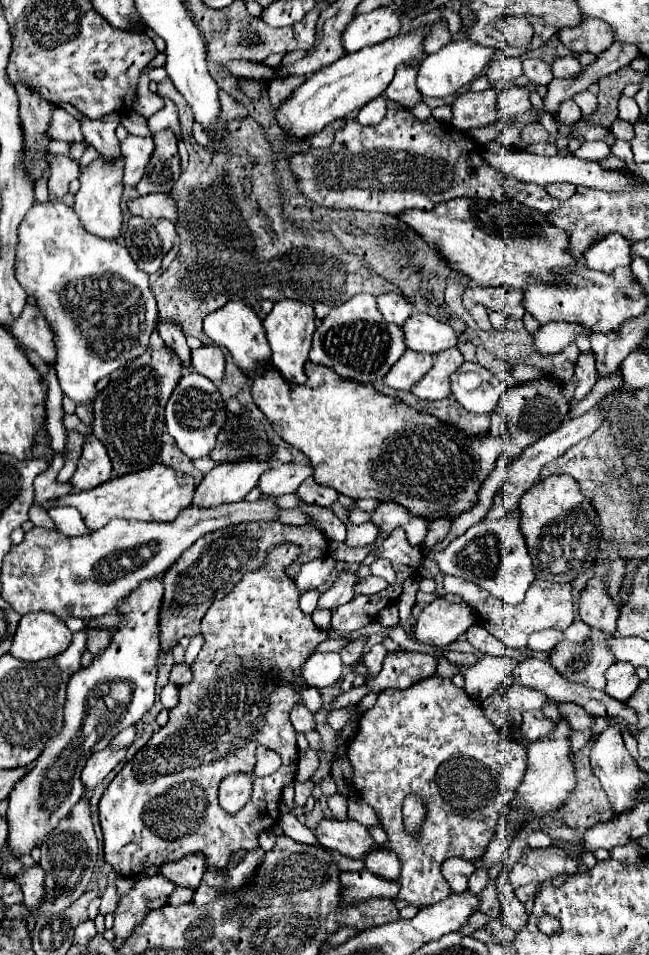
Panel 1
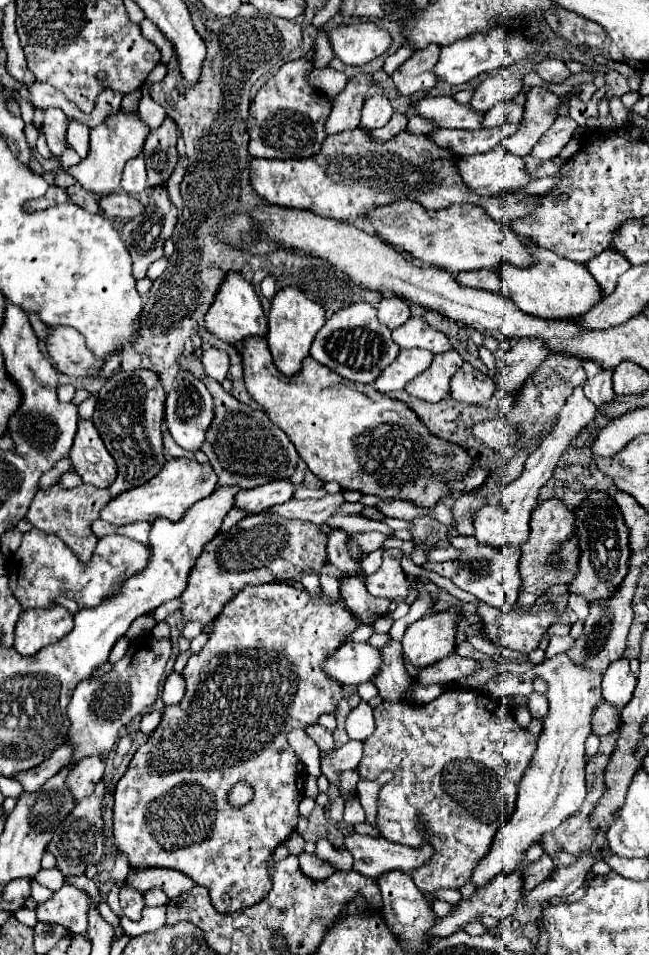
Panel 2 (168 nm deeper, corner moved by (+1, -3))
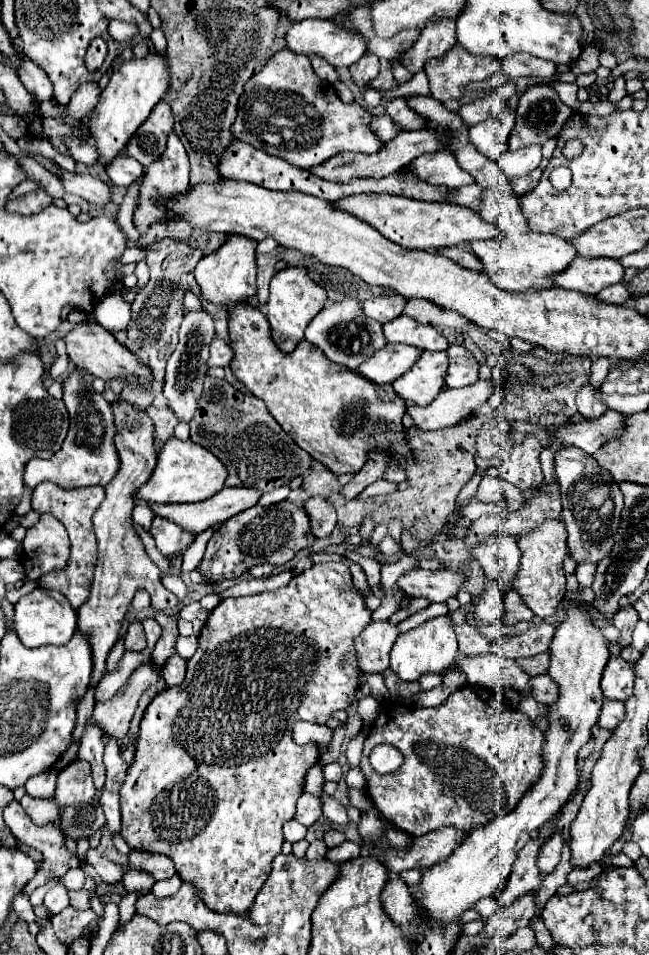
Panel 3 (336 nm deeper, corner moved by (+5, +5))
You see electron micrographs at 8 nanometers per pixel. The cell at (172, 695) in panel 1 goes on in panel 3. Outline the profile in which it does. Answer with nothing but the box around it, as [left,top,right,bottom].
[162,653,186,687]

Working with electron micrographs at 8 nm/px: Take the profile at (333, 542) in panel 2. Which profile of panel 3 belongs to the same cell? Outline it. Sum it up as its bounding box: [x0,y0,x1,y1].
[304,497,336,539]

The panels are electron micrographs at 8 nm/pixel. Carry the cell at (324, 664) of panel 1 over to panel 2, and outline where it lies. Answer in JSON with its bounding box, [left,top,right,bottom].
[324,643,382,685]

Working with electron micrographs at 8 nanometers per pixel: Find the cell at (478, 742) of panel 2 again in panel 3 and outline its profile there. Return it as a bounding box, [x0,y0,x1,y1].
[360,685,542,837]

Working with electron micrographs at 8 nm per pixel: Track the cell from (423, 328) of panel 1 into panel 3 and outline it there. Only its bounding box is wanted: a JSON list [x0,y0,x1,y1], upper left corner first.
[384,315,446,351]

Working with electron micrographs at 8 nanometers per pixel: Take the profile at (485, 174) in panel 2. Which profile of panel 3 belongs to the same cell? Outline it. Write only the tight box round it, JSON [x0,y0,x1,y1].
[410,149,474,189]

